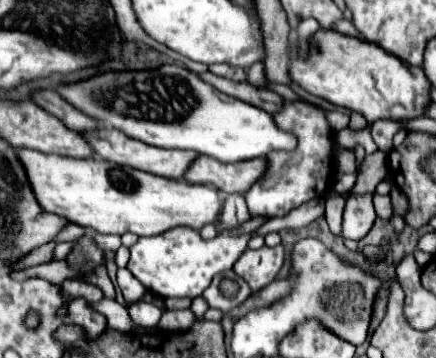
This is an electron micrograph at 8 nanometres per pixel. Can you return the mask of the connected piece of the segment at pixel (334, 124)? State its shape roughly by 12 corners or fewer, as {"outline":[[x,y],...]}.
{"outline":[[326,111],[332,129],[338,132],[349,125],[349,115]]}

